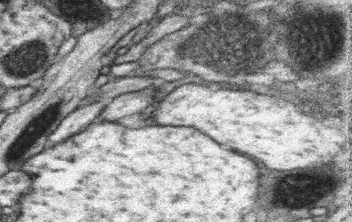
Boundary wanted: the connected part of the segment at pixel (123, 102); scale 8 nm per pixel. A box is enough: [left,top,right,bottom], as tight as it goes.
[103,86,157,122]

